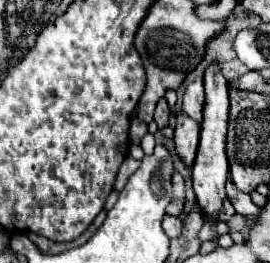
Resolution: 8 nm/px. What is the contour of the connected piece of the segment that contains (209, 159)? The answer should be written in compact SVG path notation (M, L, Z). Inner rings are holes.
M212 64L204 74L204 86L206 86L206 104L204 104L204 120L200 128L200 146L198 156L192 166L192 180L194 180L194 192L200 208L208 216L210 222L218 220L218 212L222 208L222 202L226 200L224 184L228 174L228 158L226 158L226 132L228 132L228 82L224 80L220 68Z

